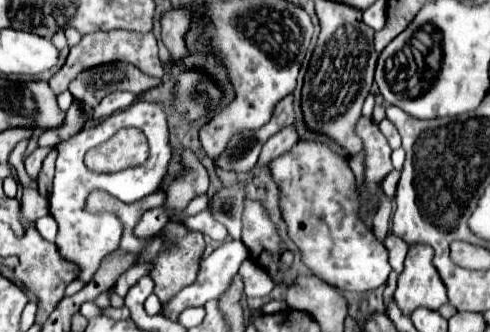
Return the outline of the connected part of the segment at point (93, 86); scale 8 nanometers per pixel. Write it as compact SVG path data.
M108 63L102 67L92 67L90 71L82 71L70 83L70 93L74 99L80 99L86 107L94 109L106 95L114 91L130 91L140 95L156 85L160 85L160 79L142 75L142 71L130 63Z

